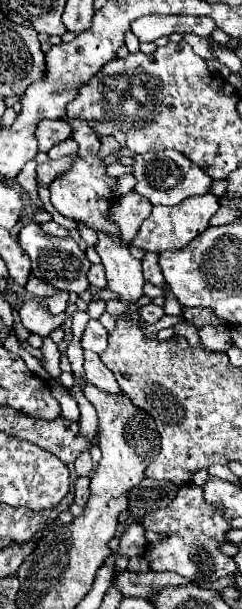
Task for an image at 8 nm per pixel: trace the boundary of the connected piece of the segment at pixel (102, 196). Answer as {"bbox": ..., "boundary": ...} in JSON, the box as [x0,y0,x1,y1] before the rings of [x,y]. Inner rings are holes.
{"bbox":[49,119,119,239],"boundary":[[[67,119],[67,121],[72,127],[72,138],[79,145],[79,159],[73,163],[73,167],[55,177],[55,181],[49,185],[51,189],[51,203],[53,207],[73,219],[73,221],[83,221],[87,223],[91,229],[101,229],[109,235],[113,235],[115,239],[119,239],[119,227],[107,219],[107,213],[111,209],[111,199],[113,199],[113,187],[117,185],[117,179],[109,179],[109,175],[105,173],[105,165],[103,161],[97,157],[97,151],[99,151],[99,139],[97,139],[97,134],[81,119]]]}

